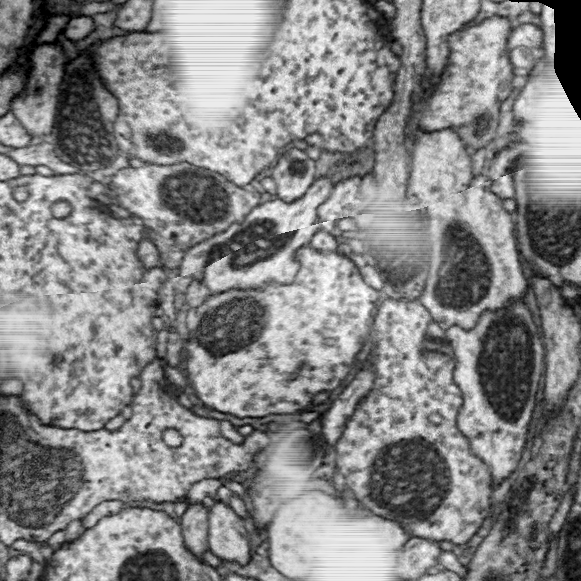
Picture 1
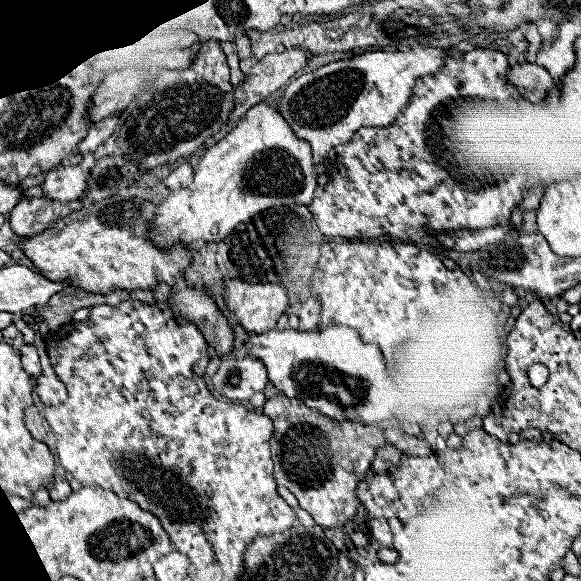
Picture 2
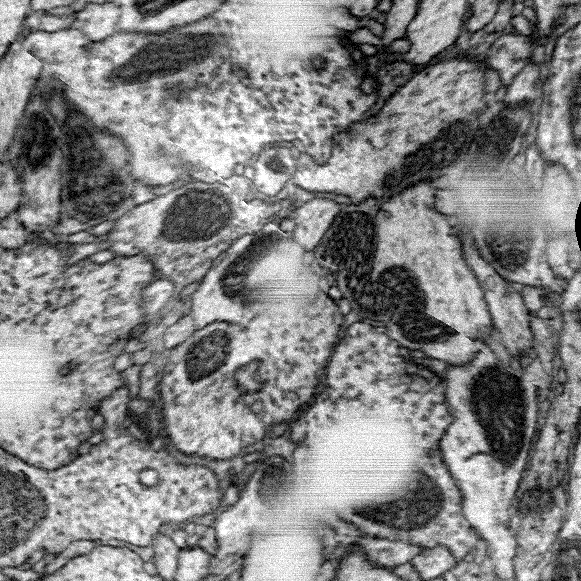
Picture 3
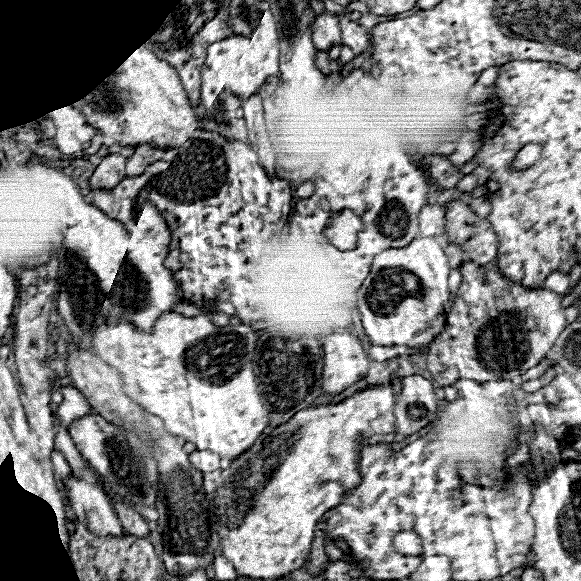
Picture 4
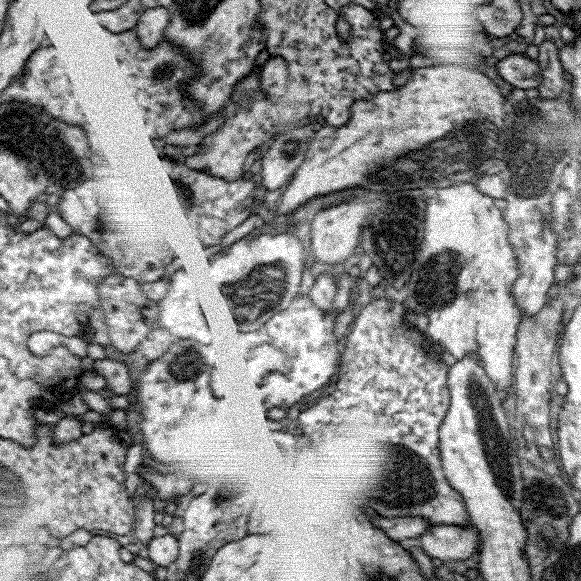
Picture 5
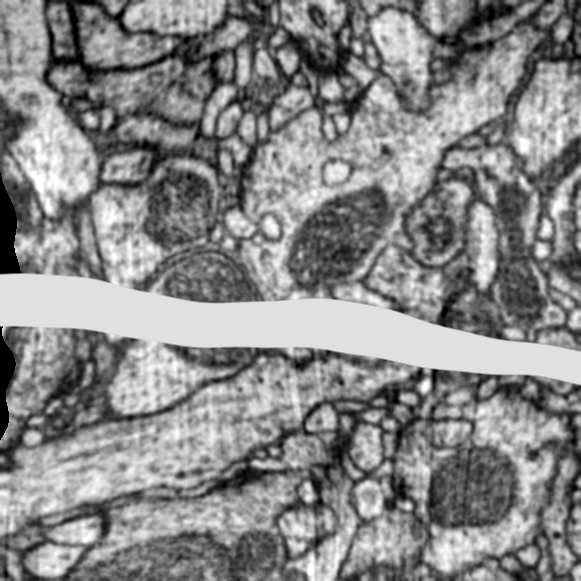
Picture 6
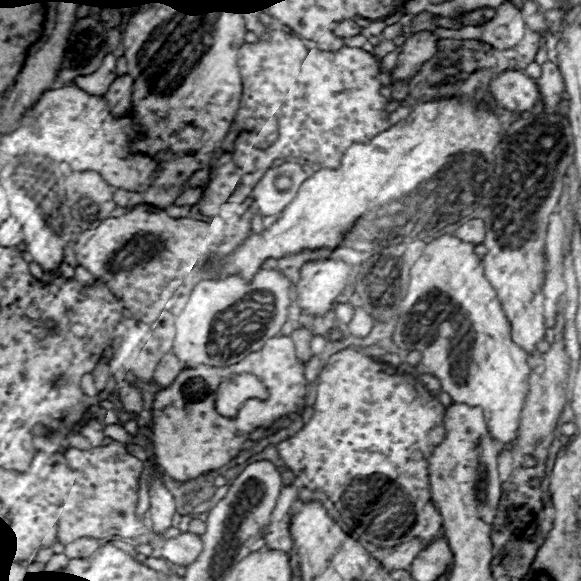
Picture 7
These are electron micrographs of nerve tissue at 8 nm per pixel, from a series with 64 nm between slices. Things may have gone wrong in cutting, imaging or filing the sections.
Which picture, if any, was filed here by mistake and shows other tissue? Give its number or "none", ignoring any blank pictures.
6

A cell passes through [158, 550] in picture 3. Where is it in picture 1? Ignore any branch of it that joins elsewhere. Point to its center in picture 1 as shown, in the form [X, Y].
[195, 519]

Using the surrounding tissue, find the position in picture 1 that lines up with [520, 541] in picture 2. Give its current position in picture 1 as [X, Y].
[49, 329]

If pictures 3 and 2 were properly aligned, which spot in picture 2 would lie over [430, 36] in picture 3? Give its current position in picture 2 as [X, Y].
[20, 289]

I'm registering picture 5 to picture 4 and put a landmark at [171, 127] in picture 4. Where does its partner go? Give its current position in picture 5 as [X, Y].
[345, 542]

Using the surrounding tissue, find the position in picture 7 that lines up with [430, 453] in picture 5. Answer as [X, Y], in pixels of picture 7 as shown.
[416, 485]

